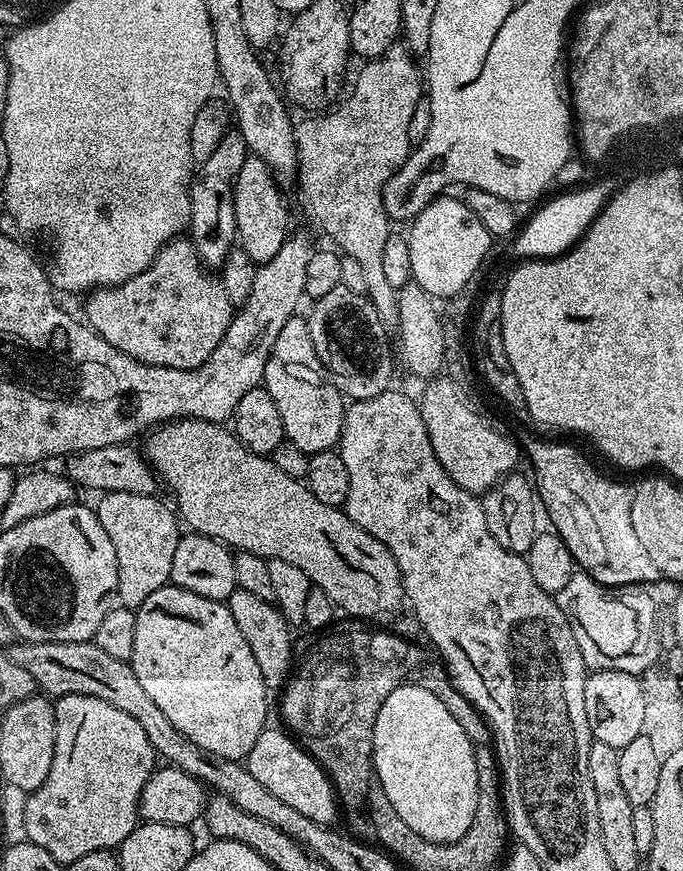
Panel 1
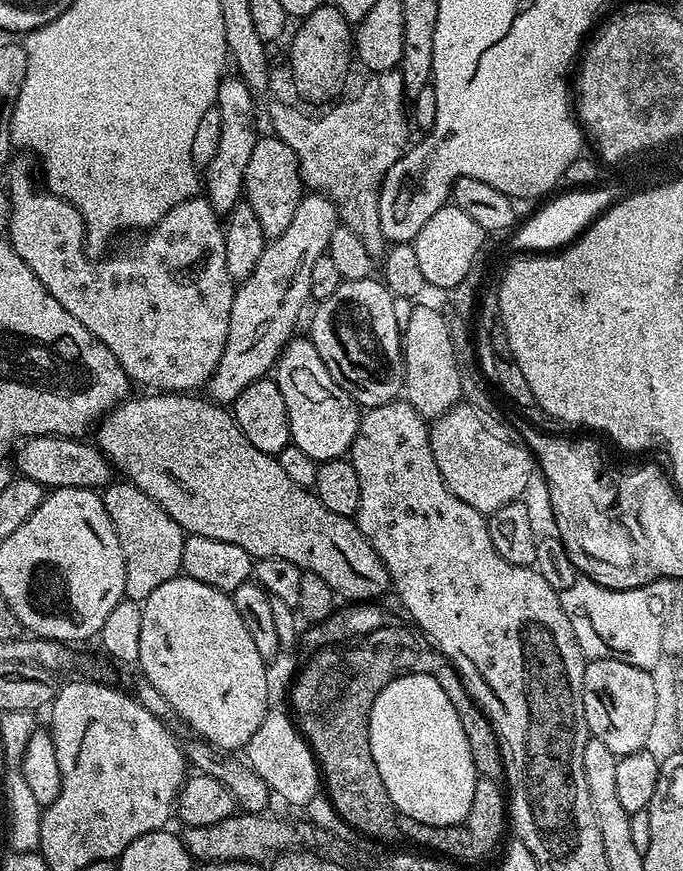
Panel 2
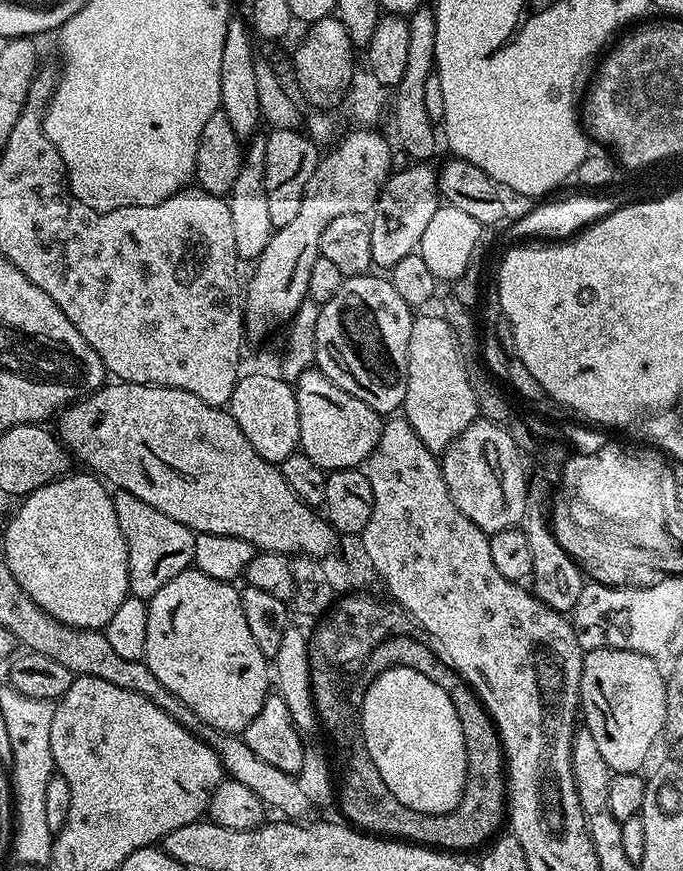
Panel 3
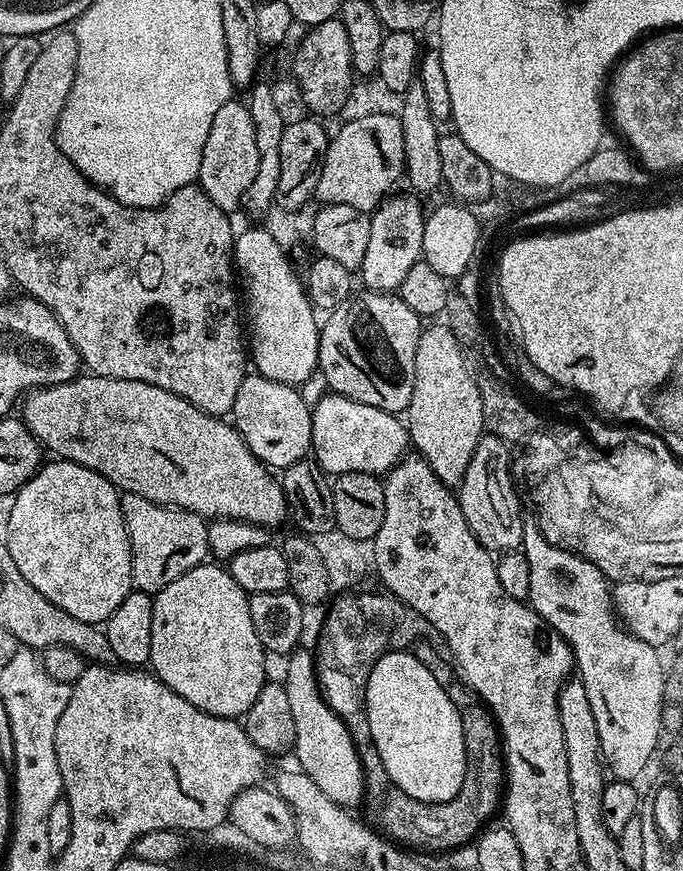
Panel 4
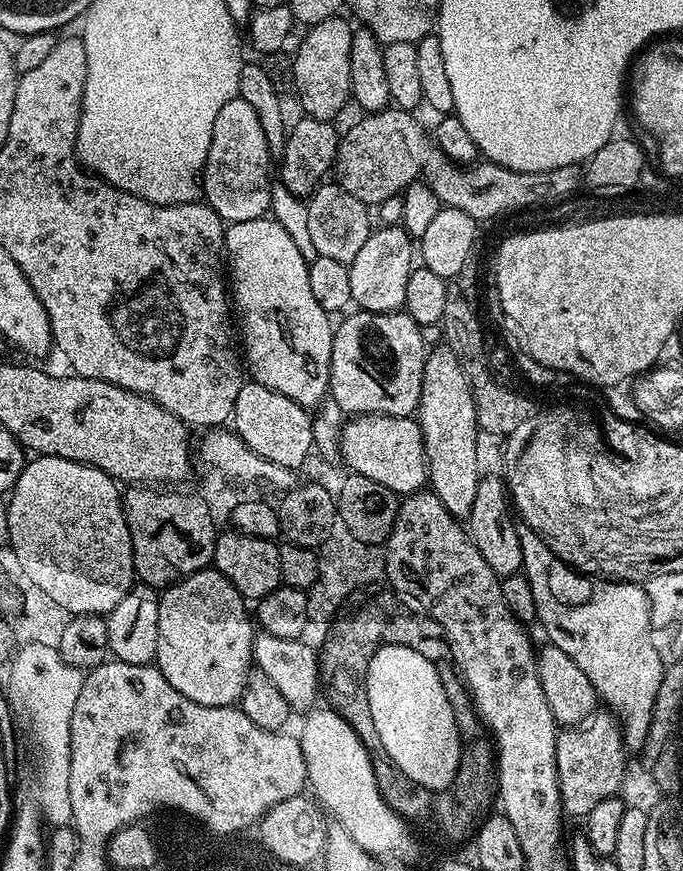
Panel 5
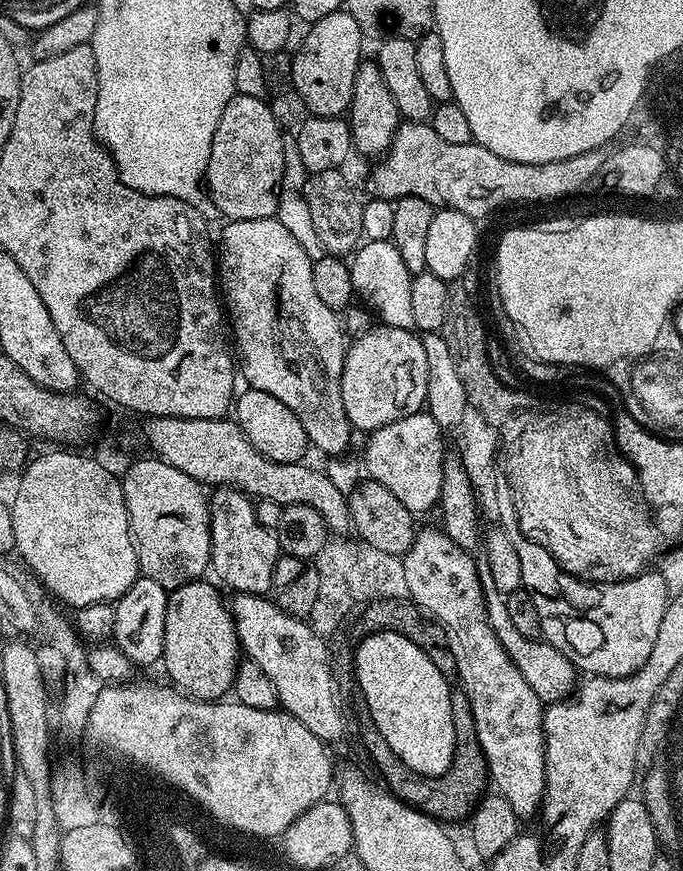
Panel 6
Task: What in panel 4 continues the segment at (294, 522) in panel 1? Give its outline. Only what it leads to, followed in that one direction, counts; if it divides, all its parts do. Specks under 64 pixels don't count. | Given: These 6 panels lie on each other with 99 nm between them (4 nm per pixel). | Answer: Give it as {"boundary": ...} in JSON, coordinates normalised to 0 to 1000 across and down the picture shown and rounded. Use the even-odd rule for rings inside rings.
{"boundary":[[[117,429],[113,431],[110,436],[102,439],[75,441],[66,445],[48,445],[45,450],[34,456],[32,468],[34,464],[35,474],[32,474],[32,481],[35,487],[44,494],[44,498],[50,498],[50,503],[57,505],[69,518],[72,514],[78,519],[75,521],[78,525],[119,533],[143,544],[149,544],[177,566],[195,565],[227,579],[269,583],[272,587],[297,592],[306,598],[354,597],[394,608],[404,608],[410,600],[417,600],[422,590],[422,577],[416,575],[416,564],[410,561],[410,552],[400,545],[392,534],[381,529],[363,515],[360,507],[351,501],[351,495],[335,486],[332,481],[309,478],[296,471],[290,471],[290,466],[272,462],[272,457],[261,457],[261,452],[249,452],[249,448],[237,448],[231,443],[220,443],[214,439],[202,439],[201,436],[174,436],[173,434]]]}

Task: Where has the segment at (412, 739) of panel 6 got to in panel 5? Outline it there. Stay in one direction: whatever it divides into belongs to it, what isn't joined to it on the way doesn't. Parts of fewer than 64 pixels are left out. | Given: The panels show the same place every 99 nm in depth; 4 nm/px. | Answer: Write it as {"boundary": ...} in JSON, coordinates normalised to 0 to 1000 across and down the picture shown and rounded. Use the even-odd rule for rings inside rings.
{"boundary":[[[559,742],[542,755],[534,791],[549,837],[565,856],[565,866],[583,877],[583,884],[631,909],[660,906],[672,882],[676,848],[643,782],[640,763],[612,746]]]}

